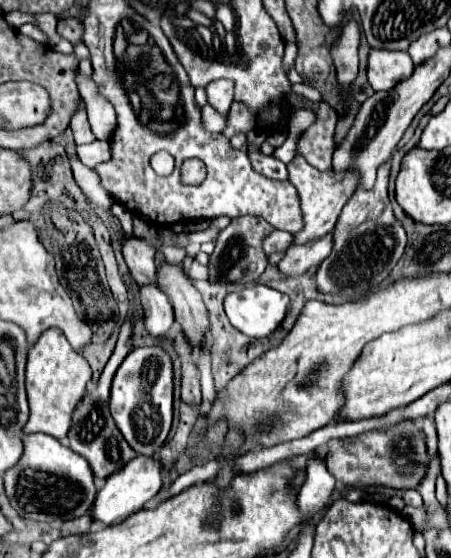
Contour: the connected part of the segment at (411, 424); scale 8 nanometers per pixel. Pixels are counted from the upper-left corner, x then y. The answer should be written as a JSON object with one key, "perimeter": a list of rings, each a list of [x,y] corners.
{"perimeter":[[[401,420],[389,430],[369,430],[353,438],[335,438],[327,442],[327,470],[345,486],[385,486],[395,490],[417,488],[427,470],[427,446],[415,420]]]}

